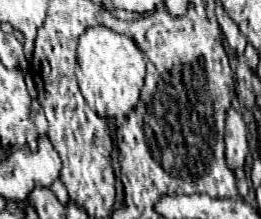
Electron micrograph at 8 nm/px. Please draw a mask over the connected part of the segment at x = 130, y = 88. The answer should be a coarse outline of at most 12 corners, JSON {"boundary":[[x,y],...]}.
{"boundary":[[109,27],[79,37],[79,89],[108,125],[135,107],[143,53]]}

